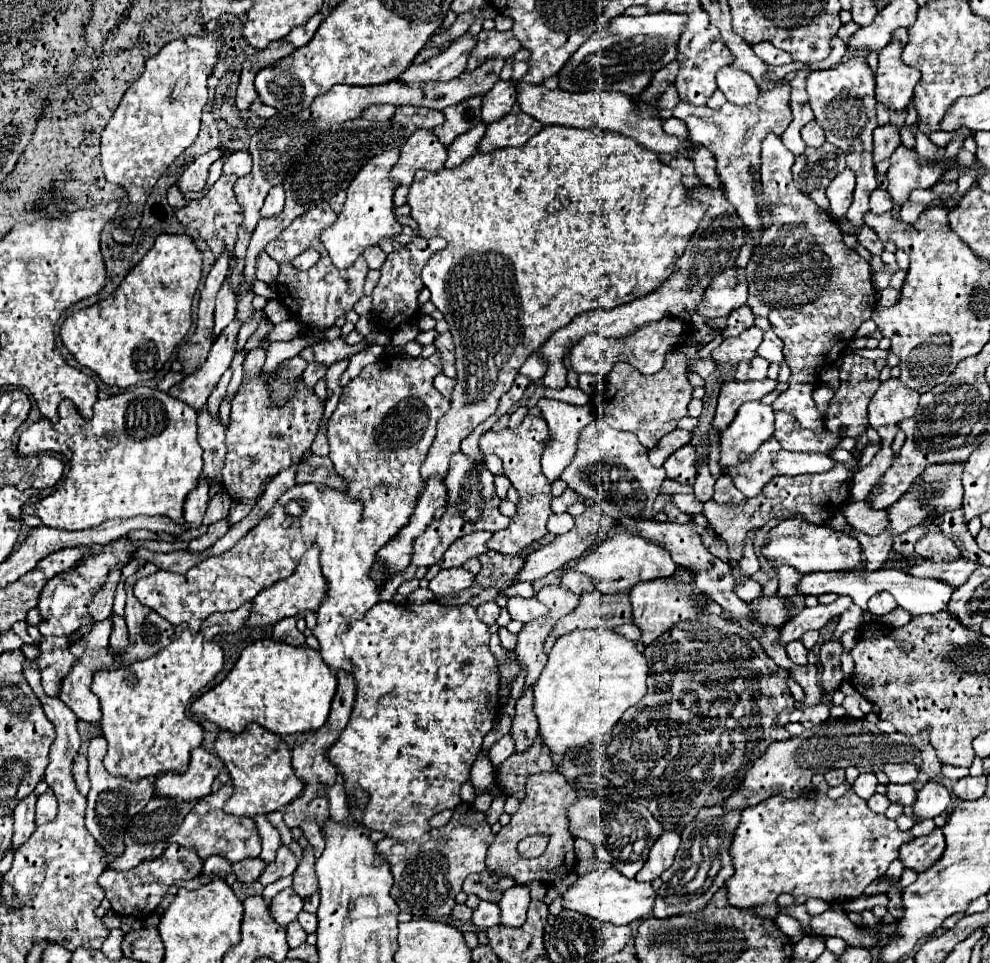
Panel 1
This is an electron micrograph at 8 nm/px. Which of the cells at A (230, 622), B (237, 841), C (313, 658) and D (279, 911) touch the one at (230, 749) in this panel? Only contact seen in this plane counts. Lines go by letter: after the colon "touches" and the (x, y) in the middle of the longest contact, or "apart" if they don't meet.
A: apart
B: touches (227, 801)
C: touches (247, 725)
D: apart

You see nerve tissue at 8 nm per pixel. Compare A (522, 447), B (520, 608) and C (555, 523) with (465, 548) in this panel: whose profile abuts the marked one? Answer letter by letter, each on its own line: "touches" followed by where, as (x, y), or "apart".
A: touches (487, 541)
B: apart
C: apart

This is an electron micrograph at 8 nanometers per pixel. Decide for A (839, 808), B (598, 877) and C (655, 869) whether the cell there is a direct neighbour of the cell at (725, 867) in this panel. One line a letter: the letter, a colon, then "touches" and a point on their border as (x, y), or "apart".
A: touches (729, 849)
B: touches (654, 902)
C: touches (674, 856)

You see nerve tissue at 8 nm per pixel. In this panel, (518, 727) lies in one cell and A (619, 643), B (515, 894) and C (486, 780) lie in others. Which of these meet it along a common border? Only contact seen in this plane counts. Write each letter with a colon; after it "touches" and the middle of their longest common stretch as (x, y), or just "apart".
A: touches (533, 710)
B: apart
C: apart

